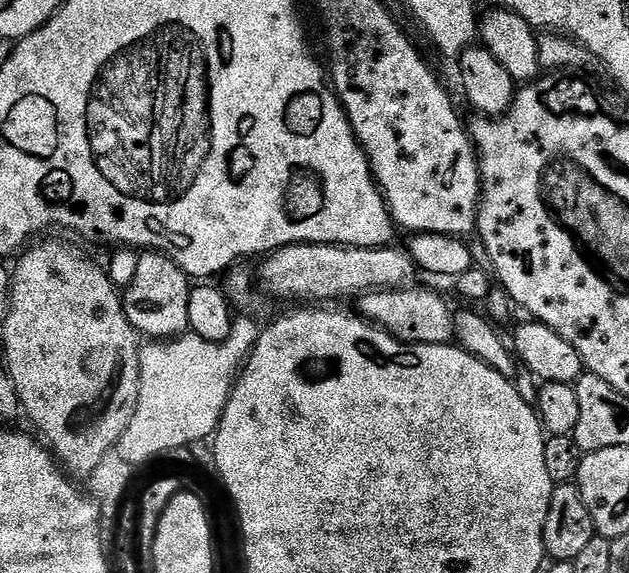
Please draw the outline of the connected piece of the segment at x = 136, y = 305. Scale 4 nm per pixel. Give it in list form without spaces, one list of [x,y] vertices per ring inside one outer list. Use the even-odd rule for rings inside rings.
[[[146,250],[140,256],[135,279],[124,288],[123,302],[131,325],[150,340],[168,339],[189,331],[190,276],[174,259],[159,251]]]

